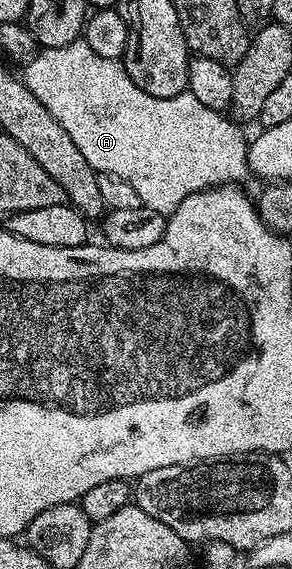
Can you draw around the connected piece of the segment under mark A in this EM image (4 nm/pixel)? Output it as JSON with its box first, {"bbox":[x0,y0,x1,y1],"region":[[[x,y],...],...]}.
{"bbox":[24,40,248,216],"region":[[[85,40],[64,48],[43,49],[30,59],[24,73],[26,87],[40,104],[44,104],[44,108],[48,108],[48,112],[52,112],[60,128],[72,136],[72,144],[80,148],[84,160],[88,160],[99,175],[132,184],[142,205],[152,208],[157,214],[169,216],[188,196],[212,186],[241,183],[241,178],[248,174],[248,134],[246,138],[242,131],[245,129],[233,117],[204,108],[204,104],[189,92],[171,98],[148,96],[148,92],[141,90],[132,76],[128,76],[121,61],[96,55]]]}

